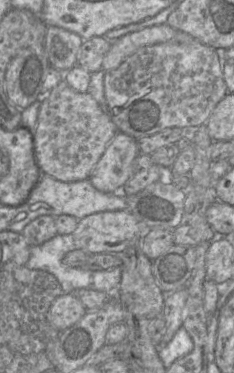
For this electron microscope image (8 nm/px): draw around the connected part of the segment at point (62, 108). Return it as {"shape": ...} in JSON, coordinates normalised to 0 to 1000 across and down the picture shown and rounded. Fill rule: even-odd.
{"shape":[[[274,214],[171,263],[162,327],[141,359],[145,418],[184,466],[248,485],[380,480],[504,343],[419,273],[380,252],[308,239]]]}

